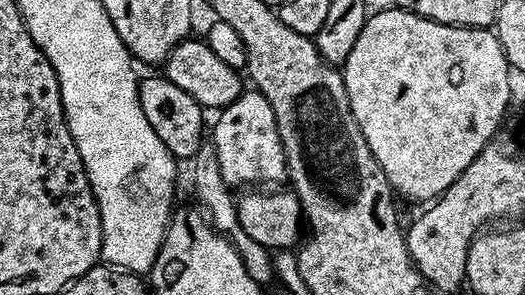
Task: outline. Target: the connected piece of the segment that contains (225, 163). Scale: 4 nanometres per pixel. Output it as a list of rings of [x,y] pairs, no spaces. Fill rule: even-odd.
[[[246,90],[236,102],[217,113],[218,121],[212,124],[212,143],[216,150],[216,158],[220,158],[220,174],[224,174],[224,182],[231,186],[274,186],[277,180],[285,181],[286,154],[282,138],[276,126],[276,114],[272,114],[272,106],[268,106],[268,98],[257,90]]]

